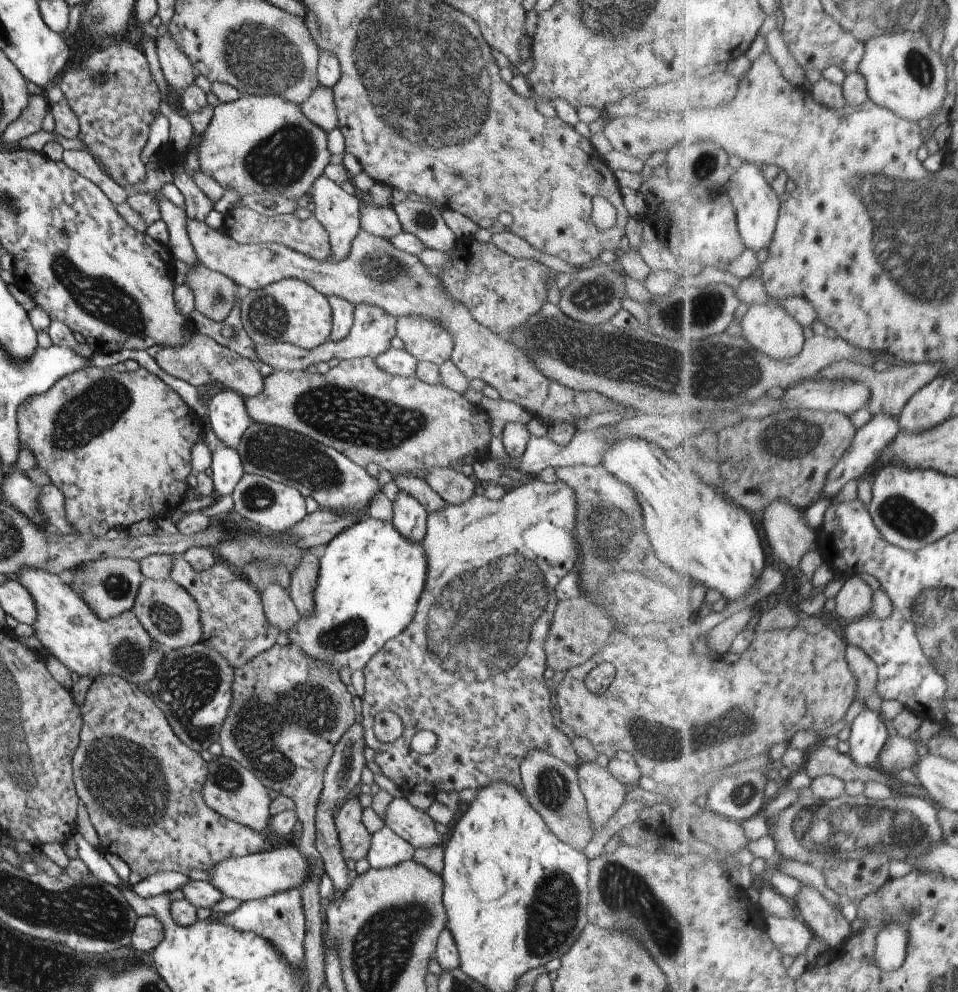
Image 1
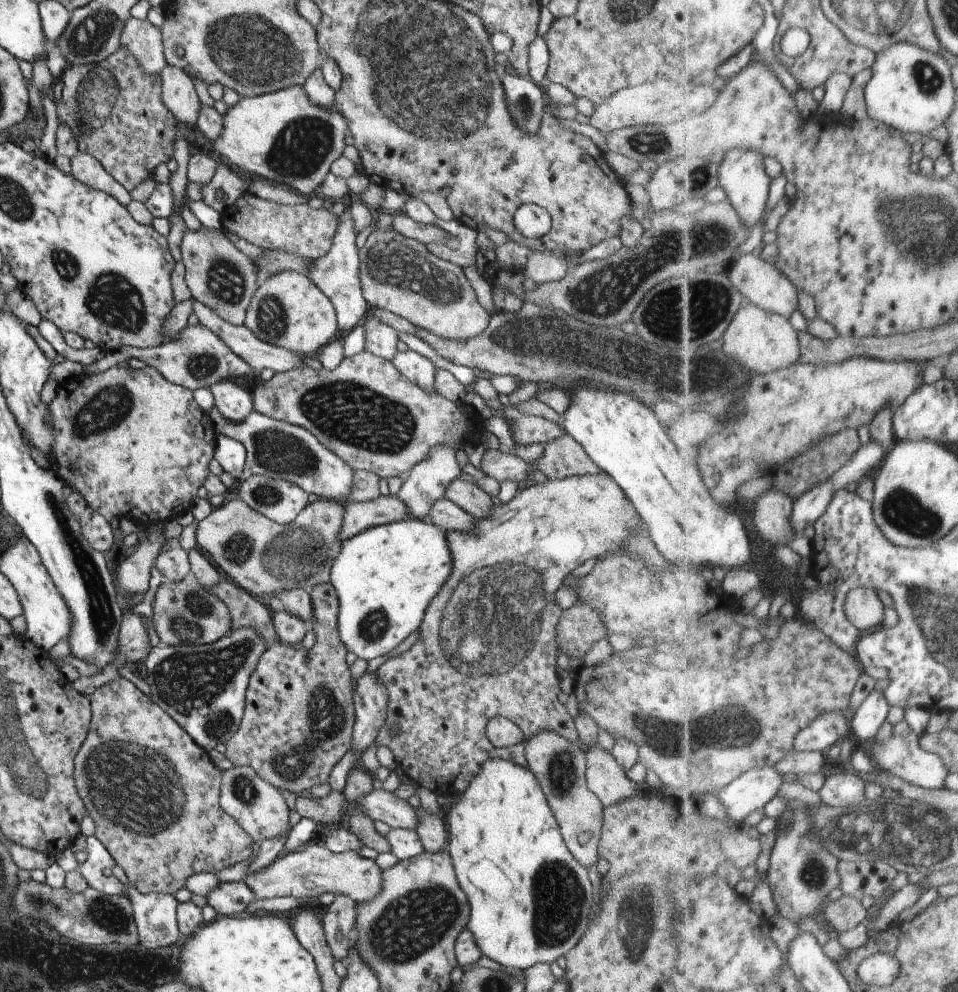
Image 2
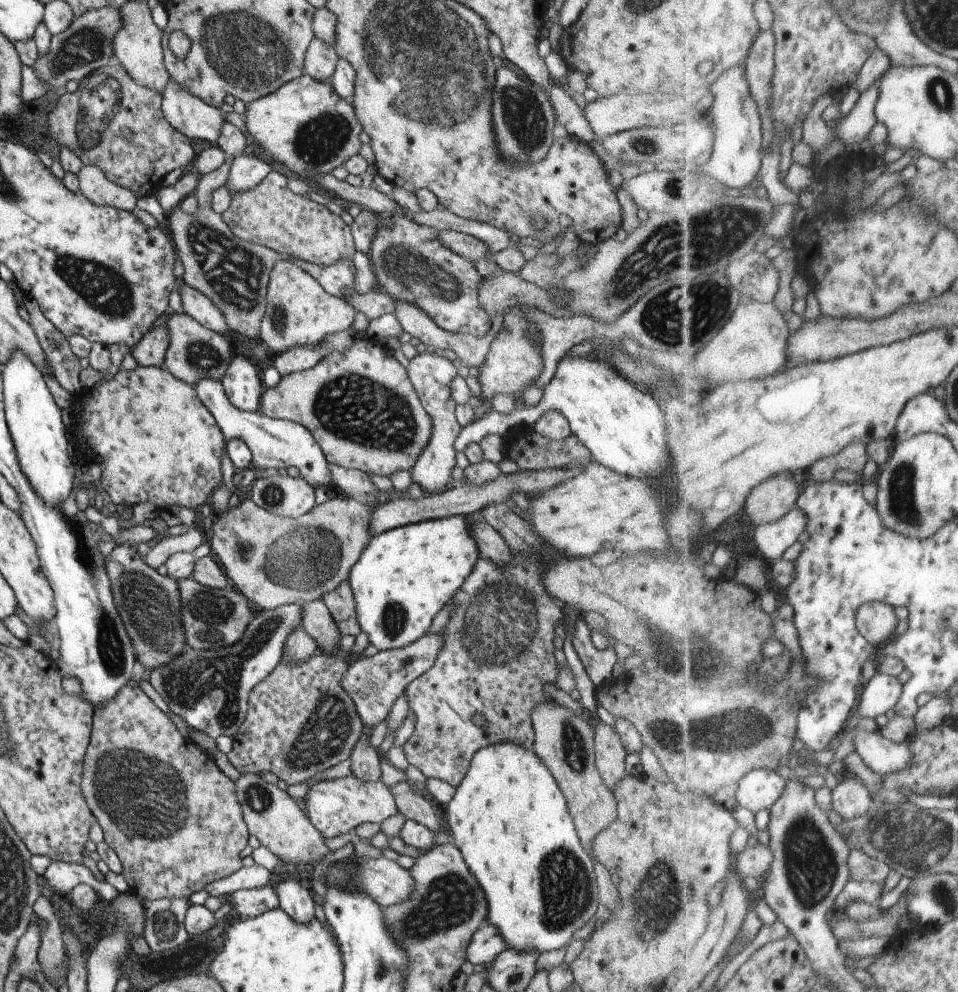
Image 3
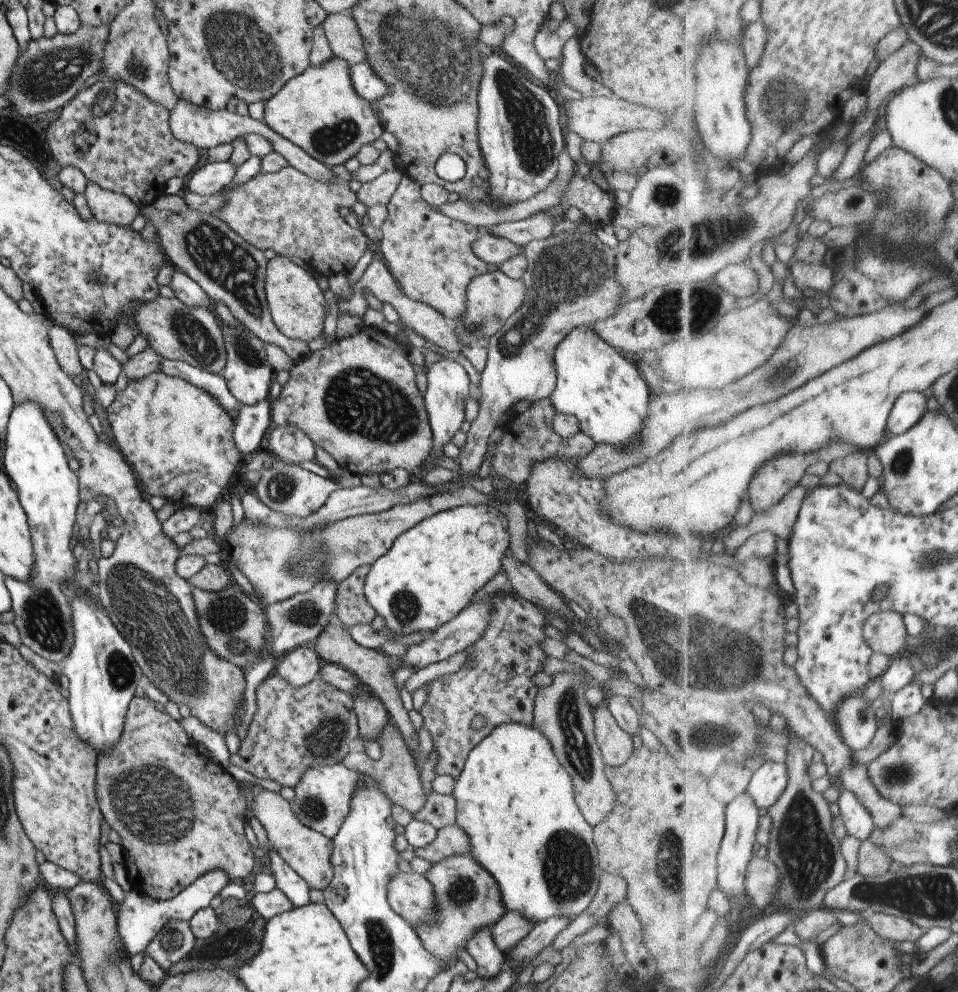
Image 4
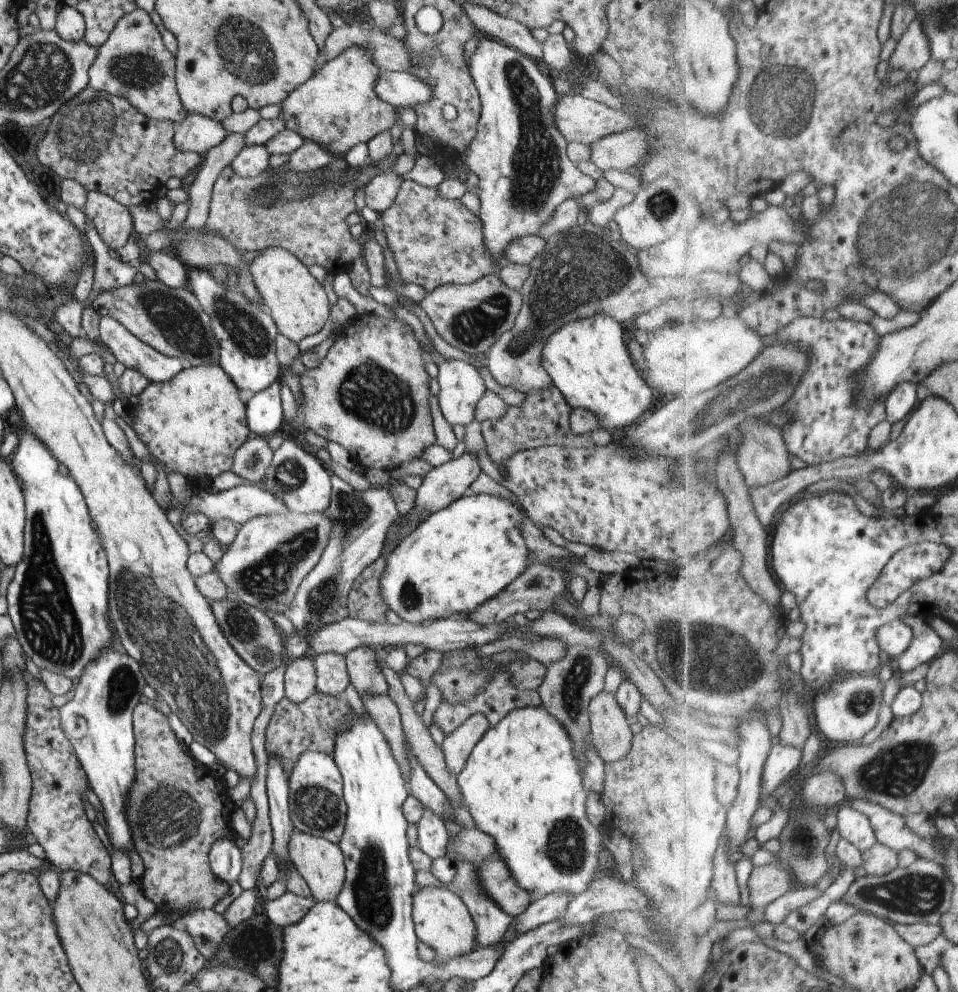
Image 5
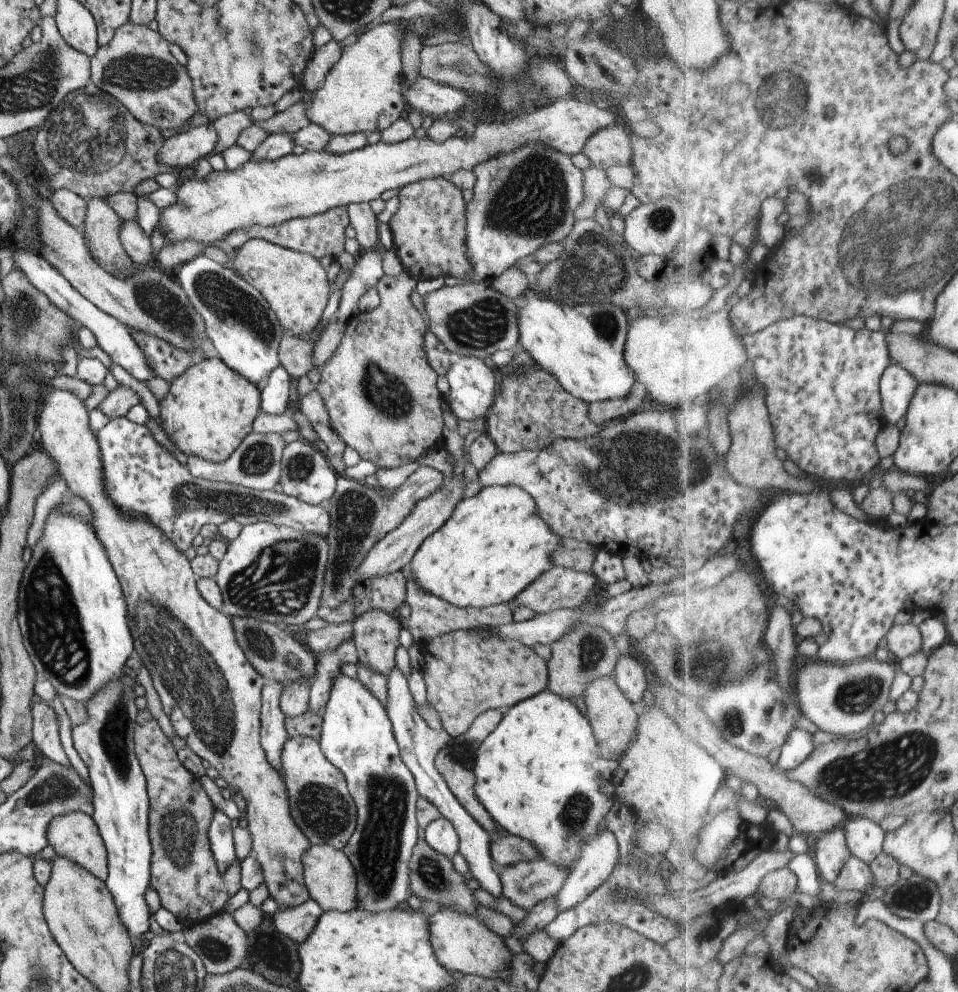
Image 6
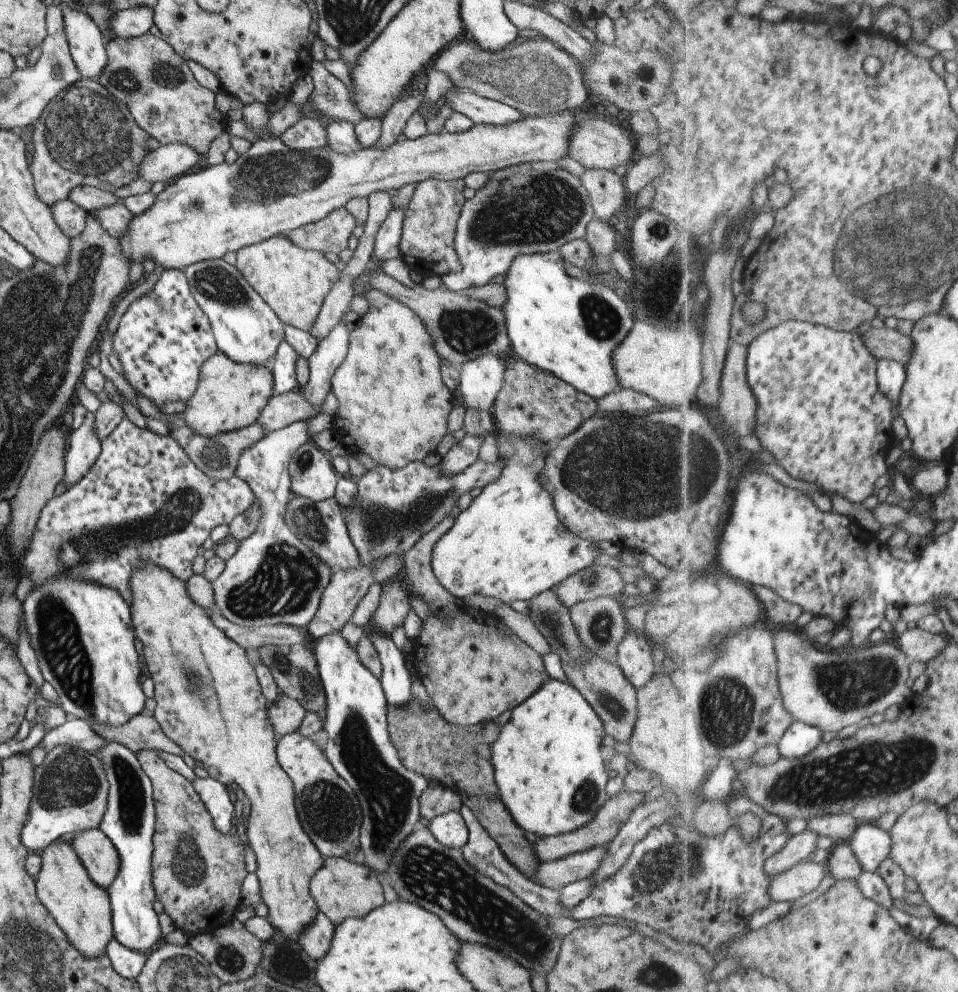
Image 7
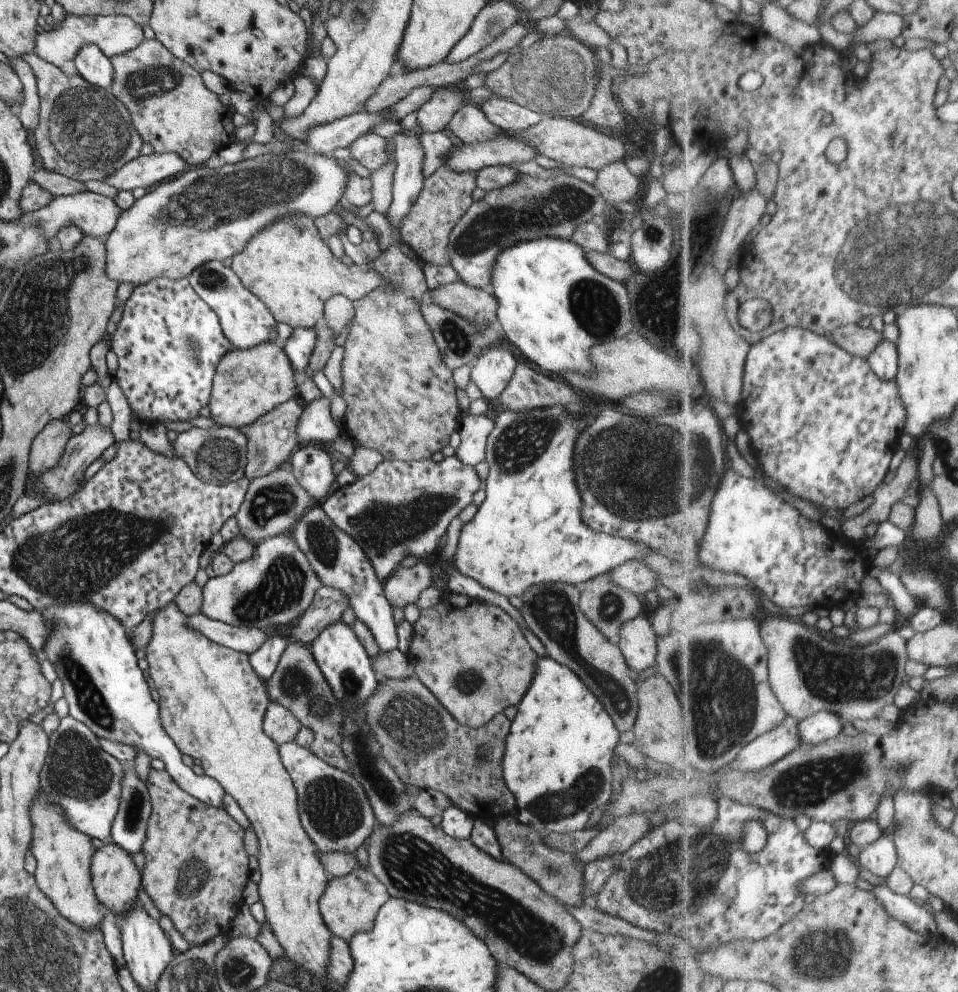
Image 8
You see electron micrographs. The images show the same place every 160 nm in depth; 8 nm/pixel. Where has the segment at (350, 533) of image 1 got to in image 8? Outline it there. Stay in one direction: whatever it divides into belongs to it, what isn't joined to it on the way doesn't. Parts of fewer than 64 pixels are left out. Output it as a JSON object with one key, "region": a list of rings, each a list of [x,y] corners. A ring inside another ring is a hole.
{"region":[[[539,408],[529,412],[503,410],[495,416],[491,434],[486,441],[484,462],[488,474],[484,478],[485,500],[466,524],[462,524],[451,558],[455,570],[473,578],[493,594],[520,597],[529,586],[553,583],[581,587],[587,581],[607,573],[623,562],[643,558],[652,551],[637,540],[599,534],[581,524],[579,492],[571,472],[571,456],[575,438],[587,426],[594,412],[586,409],[579,420],[569,416],[563,408]]]}

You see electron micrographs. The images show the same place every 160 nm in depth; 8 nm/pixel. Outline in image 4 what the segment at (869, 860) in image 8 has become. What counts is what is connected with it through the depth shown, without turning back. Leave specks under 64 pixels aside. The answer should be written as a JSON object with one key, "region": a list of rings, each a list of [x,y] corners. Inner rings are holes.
{"region":[[[844,790],[838,800],[840,816],[844,820],[848,834],[860,842],[871,838],[869,834],[876,832],[873,816],[853,791]]]}

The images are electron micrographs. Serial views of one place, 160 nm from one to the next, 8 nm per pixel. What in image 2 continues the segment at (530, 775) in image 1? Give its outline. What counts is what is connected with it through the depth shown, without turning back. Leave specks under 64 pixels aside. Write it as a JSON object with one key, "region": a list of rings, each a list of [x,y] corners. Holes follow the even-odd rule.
{"region":[[[541,731],[524,740],[524,757],[526,767],[534,774],[545,794],[567,850],[583,868],[595,866],[603,806],[586,785],[585,749],[579,746],[578,741],[572,743],[560,734]]]}

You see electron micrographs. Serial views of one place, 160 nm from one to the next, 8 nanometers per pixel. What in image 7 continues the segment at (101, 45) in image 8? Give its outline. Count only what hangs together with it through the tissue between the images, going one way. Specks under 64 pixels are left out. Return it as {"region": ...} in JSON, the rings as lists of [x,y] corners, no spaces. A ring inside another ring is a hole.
{"region":[[[135,6],[133,9],[119,11],[117,14],[113,14],[112,19],[108,20],[106,40],[141,36],[153,26],[152,18],[152,10],[146,7]]]}

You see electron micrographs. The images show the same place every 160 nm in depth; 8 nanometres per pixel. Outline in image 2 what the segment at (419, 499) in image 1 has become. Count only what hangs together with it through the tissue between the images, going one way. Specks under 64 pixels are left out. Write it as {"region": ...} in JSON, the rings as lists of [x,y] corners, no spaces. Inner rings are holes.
{"region":[[[439,499],[429,509],[427,519],[443,531],[467,532],[475,528],[475,519],[447,499]]]}

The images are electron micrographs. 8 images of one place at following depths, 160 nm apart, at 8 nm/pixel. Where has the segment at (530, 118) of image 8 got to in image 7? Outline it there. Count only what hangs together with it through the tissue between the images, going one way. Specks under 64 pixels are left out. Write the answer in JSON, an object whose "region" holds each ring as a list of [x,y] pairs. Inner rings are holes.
{"region":[[[455,86],[442,95],[447,98],[443,104],[449,104],[453,112],[463,114],[474,125],[506,125],[523,118],[523,115],[511,106],[479,97],[467,89],[454,88]]]}

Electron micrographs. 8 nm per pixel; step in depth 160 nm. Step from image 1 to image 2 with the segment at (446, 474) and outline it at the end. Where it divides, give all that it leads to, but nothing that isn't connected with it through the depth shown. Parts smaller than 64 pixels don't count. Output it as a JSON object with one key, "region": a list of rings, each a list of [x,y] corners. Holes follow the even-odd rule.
{"region":[[[459,476],[447,485],[444,498],[468,512],[475,519],[489,517],[496,505],[495,500],[484,491],[461,480]]]}

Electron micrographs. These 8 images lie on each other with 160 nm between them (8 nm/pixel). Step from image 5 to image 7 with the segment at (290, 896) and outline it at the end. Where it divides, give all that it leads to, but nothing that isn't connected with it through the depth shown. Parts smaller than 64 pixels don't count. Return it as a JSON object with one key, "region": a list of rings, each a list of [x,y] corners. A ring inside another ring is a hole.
{"region":[[[321,912],[316,914],[313,922],[310,922],[298,936],[297,944],[307,953],[309,958],[314,961],[321,960],[325,956],[332,934],[334,924]]]}

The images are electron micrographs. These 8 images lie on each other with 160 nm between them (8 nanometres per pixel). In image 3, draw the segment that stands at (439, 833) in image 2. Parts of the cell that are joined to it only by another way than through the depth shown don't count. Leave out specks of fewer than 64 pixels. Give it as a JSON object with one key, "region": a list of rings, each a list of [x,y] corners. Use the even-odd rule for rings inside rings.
{"region":[[[405,779],[388,789],[392,794],[399,814],[402,814],[406,819],[412,819],[422,824],[433,834],[436,834],[438,828],[441,827],[441,814],[438,807],[429,803],[425,794],[415,793]]]}

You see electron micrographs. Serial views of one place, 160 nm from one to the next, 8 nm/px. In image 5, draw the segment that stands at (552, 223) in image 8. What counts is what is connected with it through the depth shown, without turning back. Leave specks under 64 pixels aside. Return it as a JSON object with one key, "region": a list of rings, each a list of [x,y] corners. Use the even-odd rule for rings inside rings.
{"region":[[[478,35],[477,46],[472,52],[469,58],[469,62],[466,65],[469,74],[471,75],[472,81],[474,82],[475,88],[477,89],[479,100],[480,100],[480,115],[476,126],[475,136],[471,139],[471,142],[465,147],[458,156],[460,164],[466,167],[469,171],[473,172],[478,178],[475,193],[478,196],[480,205],[477,216],[480,220],[480,227],[482,230],[482,239],[485,250],[489,253],[492,260],[500,267],[505,264],[504,252],[515,239],[520,239],[524,236],[533,235],[548,221],[556,209],[563,201],[567,199],[575,199],[579,201],[579,198],[584,194],[587,194],[596,185],[596,181],[581,173],[577,167],[566,155],[566,140],[561,136],[561,133],[557,130],[557,127],[553,122],[553,109],[559,94],[555,92],[552,85],[552,80],[549,77],[543,76],[543,73],[539,71],[536,66],[536,61],[522,55],[517,52],[514,48],[503,44],[501,41],[486,37],[485,35]]]}

